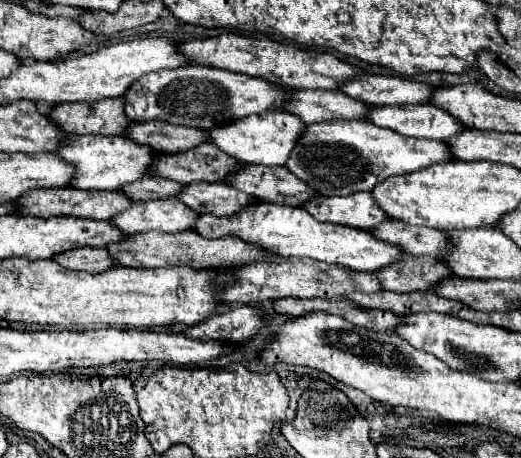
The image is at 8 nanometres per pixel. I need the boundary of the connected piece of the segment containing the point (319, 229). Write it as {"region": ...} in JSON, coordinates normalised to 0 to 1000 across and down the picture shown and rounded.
{"region":[[[495,439],[484,456],[468,456],[453,474],[399,474],[380,469],[372,504],[399,522],[457,517],[480,535],[495,535],[503,548],[534,561],[595,561],[633,579],[660,579],[676,592],[726,592],[764,570],[768,544],[760,535],[718,522],[706,504],[691,504],[664,491],[637,491],[607,483],[583,456],[560,456],[553,448],[530,448]]]}

